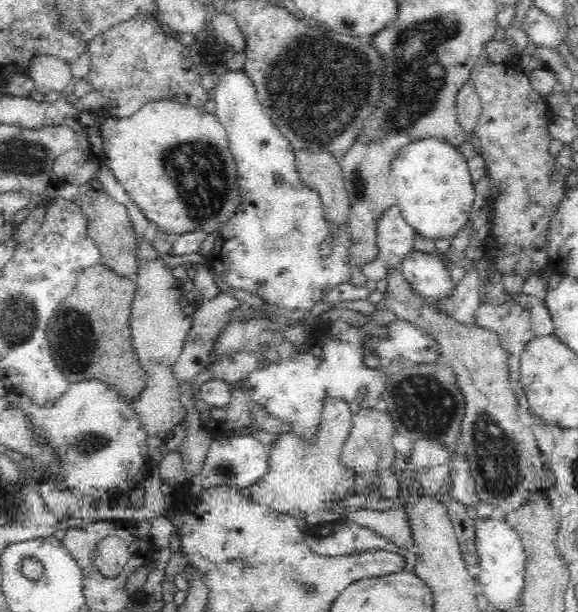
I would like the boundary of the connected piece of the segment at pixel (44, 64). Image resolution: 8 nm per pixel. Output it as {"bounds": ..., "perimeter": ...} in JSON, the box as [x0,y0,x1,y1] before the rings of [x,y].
{"bounds":[28,55,74,96],"perimeter":[[[39,55],[31,65],[28,76],[33,80],[35,90],[47,96],[51,91],[60,94],[74,81],[69,64],[51,55]]]}

